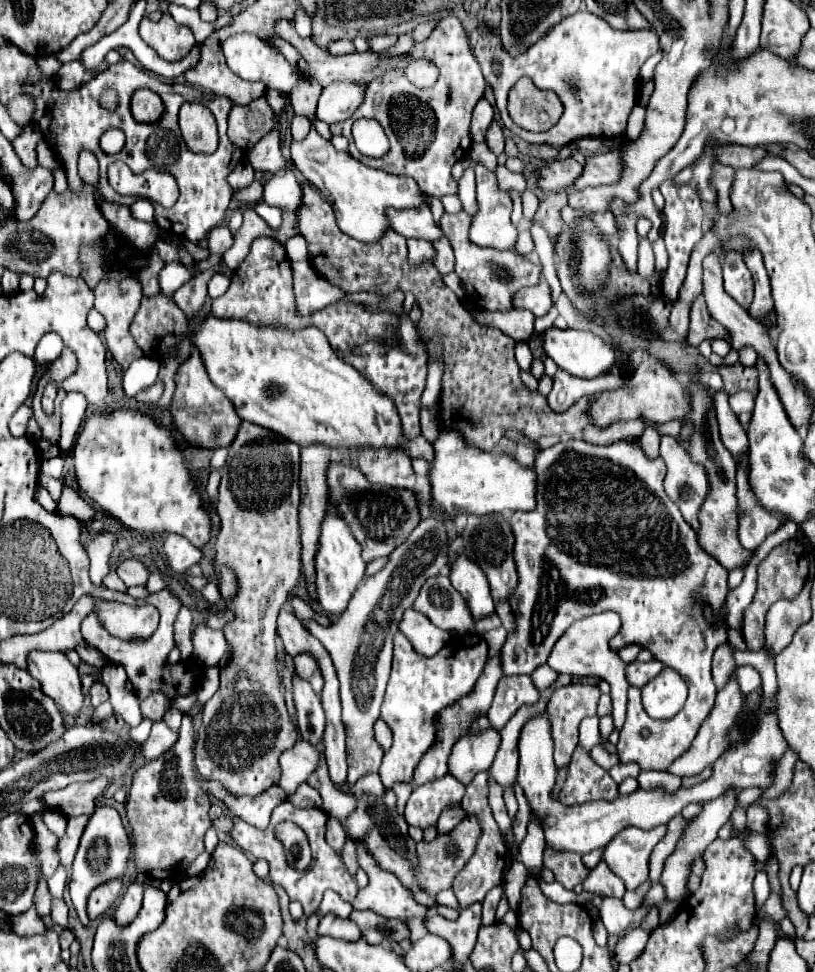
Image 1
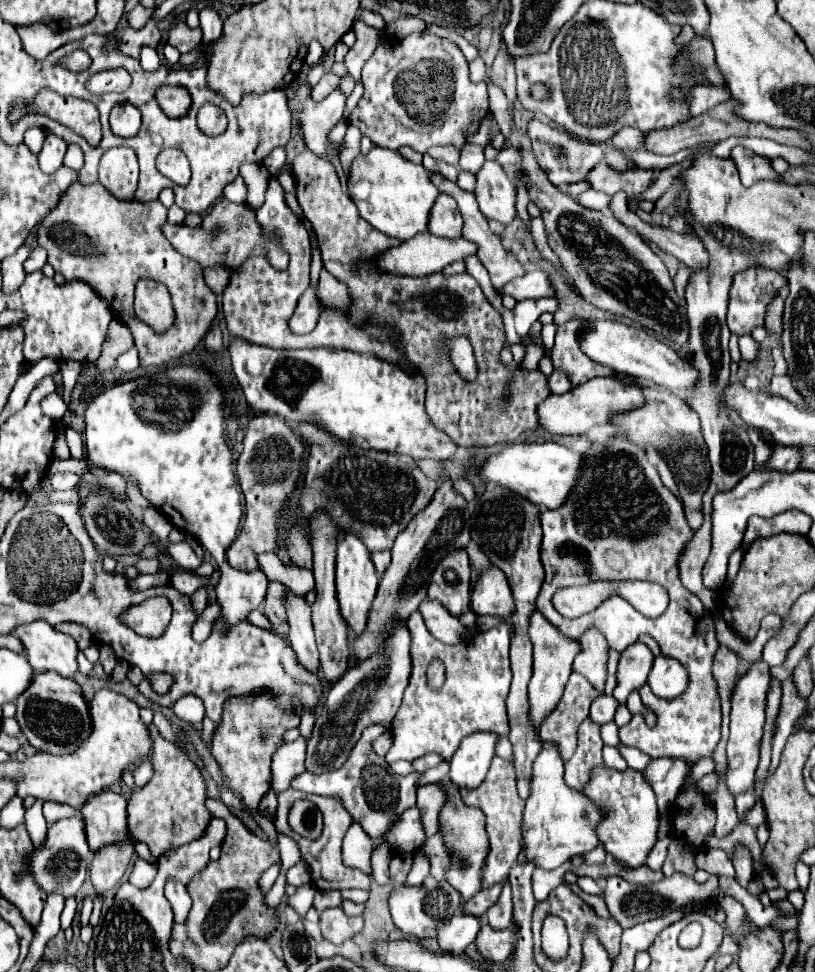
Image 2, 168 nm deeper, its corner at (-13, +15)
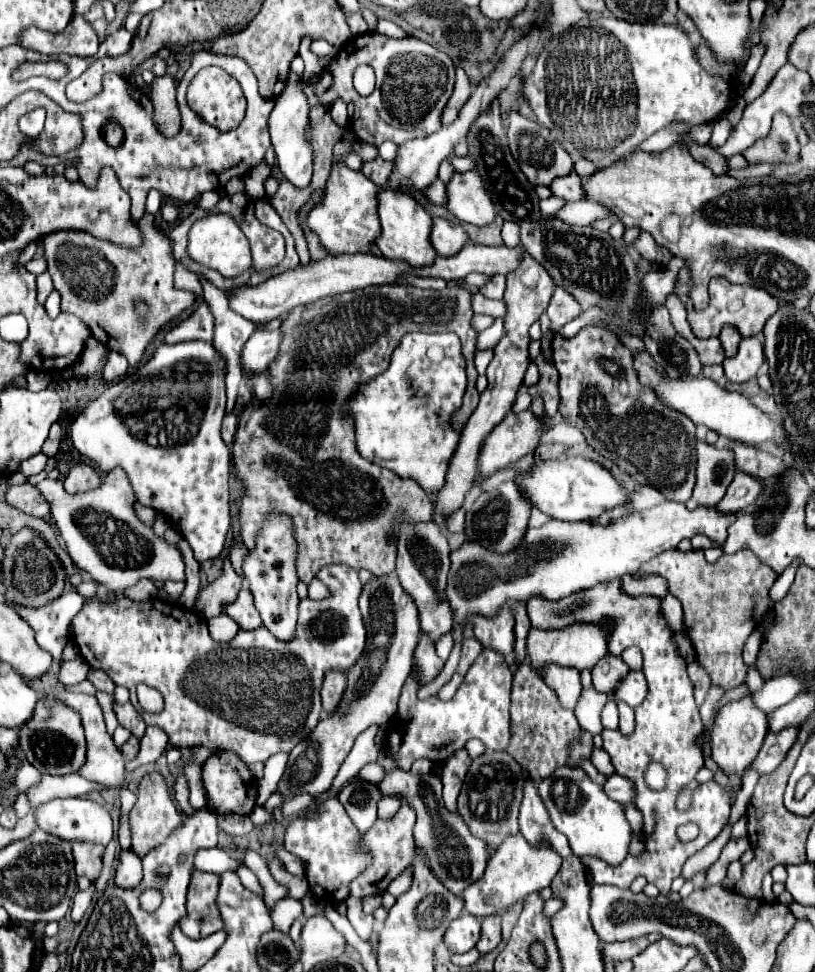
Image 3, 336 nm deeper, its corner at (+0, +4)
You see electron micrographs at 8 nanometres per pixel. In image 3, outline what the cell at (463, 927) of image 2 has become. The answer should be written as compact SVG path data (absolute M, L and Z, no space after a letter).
M462 915L450 923L444 933L444 943L450 953L466 953L470 951L480 935L480 919L472 915Z

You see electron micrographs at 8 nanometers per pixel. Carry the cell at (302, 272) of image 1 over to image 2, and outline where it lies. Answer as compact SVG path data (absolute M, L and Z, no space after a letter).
M307 288L307 292L299 298L299 304L289 318L289 330L295 334L307 334L315 328L319 320L319 302L317 302L317 290Z

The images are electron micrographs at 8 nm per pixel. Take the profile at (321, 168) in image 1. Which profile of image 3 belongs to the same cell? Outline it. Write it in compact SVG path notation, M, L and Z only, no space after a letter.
M382 189L378 193L378 219L382 233L376 239L376 247L386 259L402 259L410 263L412 267L422 267L424 263L432 263L436 257L436 251L430 247L430 227L432 217L424 207L418 207L414 199L408 199L406 193Z

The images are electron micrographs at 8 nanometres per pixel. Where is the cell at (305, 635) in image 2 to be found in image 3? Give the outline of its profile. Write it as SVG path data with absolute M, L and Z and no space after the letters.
M270 515L258 533L256 549L244 559L242 571L246 575L248 587L254 595L254 605L264 621L264 627L278 639L290 641L296 635L298 619L298 577L296 577L296 543L292 537L292 523L284 515Z

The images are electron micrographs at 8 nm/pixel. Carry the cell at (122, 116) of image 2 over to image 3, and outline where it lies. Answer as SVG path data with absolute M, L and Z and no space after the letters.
M110 123L104 131L104 141L110 145L110 147L118 147L118 143L124 141L124 131L118 123Z

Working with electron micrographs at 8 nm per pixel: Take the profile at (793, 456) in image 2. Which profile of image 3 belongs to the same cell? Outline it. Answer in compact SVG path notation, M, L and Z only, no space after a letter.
M736 473L734 481L728 485L726 495L718 503L718 507L722 507L724 511L742 511L758 499L762 489L764 489L762 479L752 477L748 473Z

